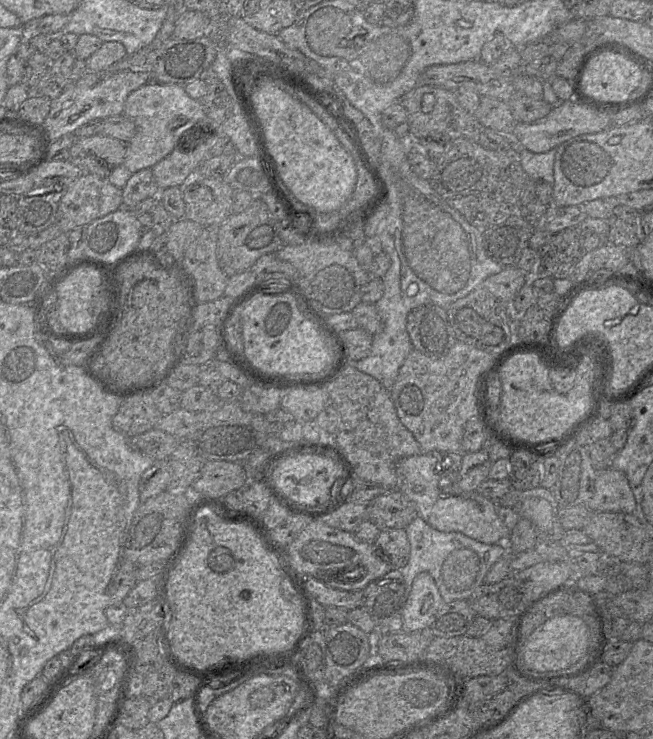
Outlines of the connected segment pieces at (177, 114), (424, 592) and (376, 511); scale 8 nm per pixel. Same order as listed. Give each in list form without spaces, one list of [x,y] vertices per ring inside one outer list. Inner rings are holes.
[[[150,81],[131,92],[126,99],[123,115],[134,122],[136,132],[126,143],[124,167],[130,173],[151,168],[166,157],[178,143],[184,147],[183,135],[179,135],[179,130],[192,122],[207,122],[202,108],[201,102],[192,99],[182,85]]]
[[[427,572],[419,573],[412,582],[396,629],[416,632],[428,628],[443,603],[432,576]]]
[[[398,489],[384,492],[367,503],[367,520],[379,530],[405,529],[416,517],[413,503]]]

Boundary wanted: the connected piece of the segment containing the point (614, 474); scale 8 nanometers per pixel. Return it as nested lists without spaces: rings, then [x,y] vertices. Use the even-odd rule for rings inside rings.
[[[612,467],[598,471],[594,493],[586,506],[591,512],[633,514],[636,501],[626,475]]]

